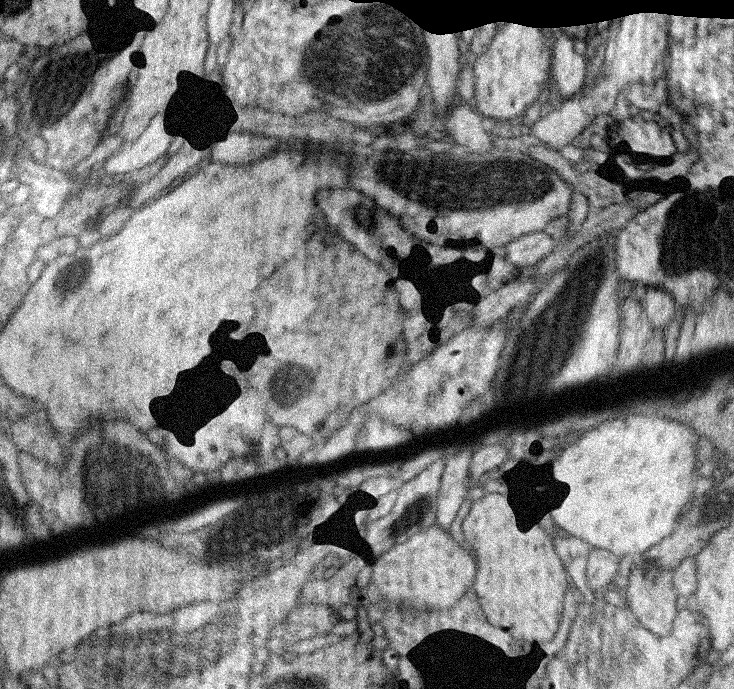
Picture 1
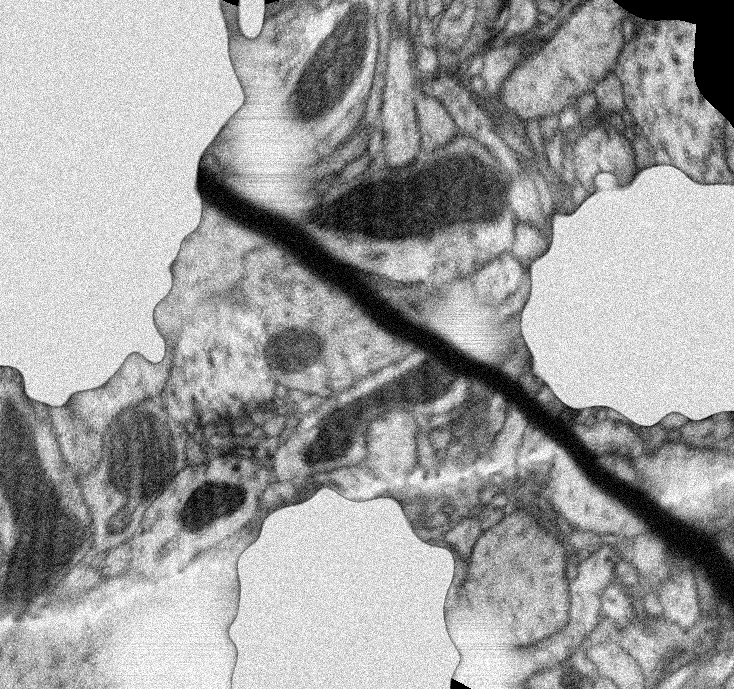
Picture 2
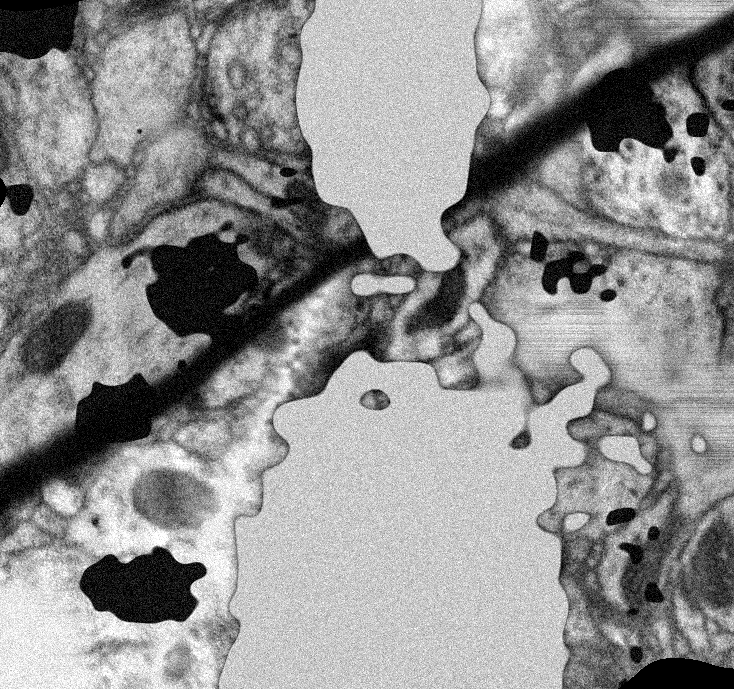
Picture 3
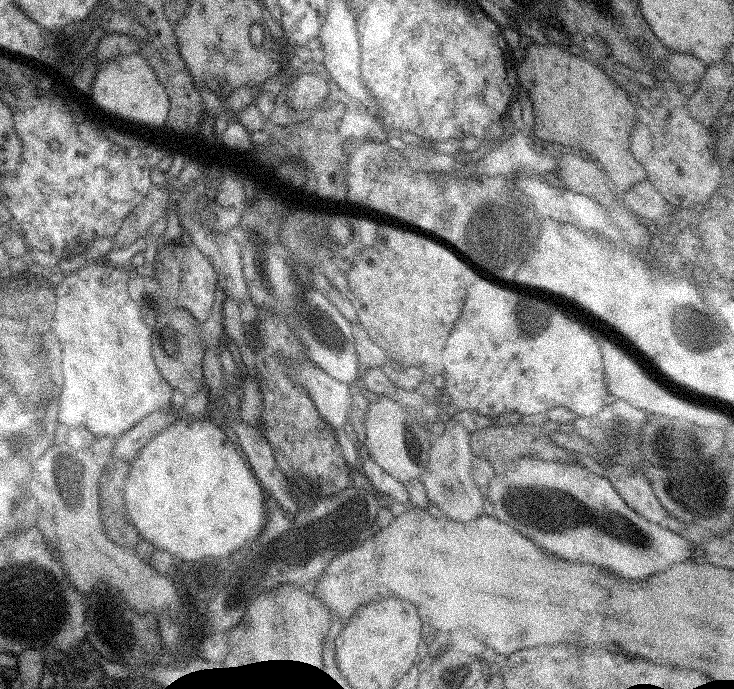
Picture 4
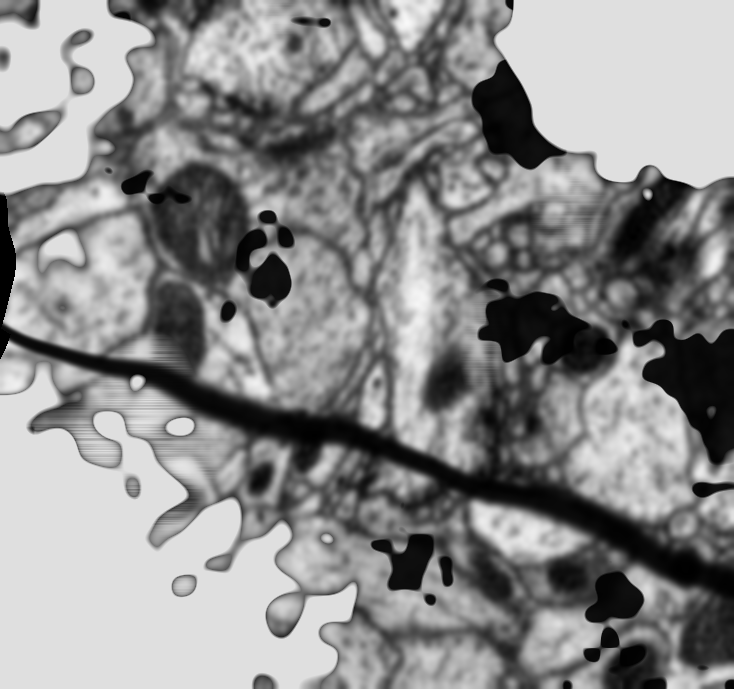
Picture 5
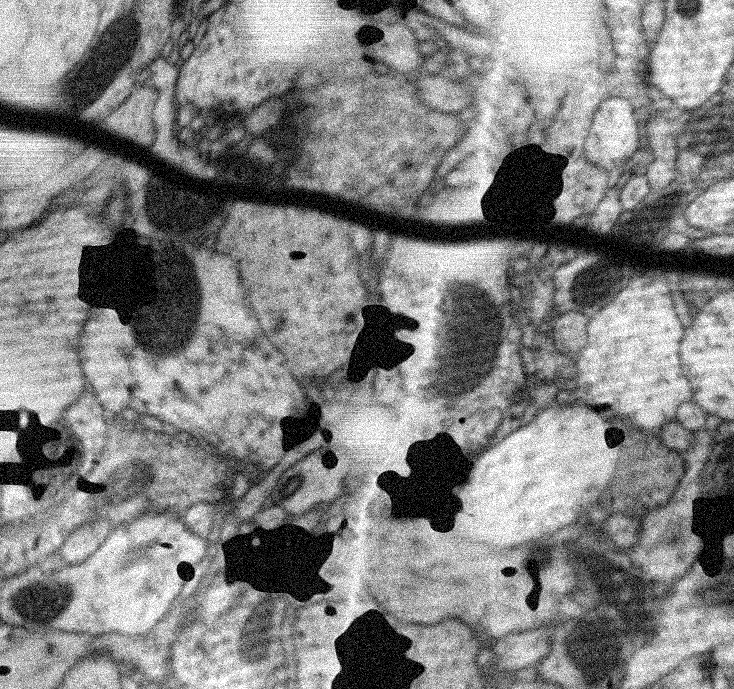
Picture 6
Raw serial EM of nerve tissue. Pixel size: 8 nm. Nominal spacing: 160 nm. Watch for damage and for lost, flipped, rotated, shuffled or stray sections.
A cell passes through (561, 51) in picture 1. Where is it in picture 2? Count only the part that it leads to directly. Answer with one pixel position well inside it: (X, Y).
(496, 64)

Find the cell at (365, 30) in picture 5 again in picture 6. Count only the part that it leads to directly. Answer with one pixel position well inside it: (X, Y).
(393, 42)

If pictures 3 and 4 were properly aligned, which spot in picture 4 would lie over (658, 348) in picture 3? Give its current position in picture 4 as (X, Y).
(103, 365)

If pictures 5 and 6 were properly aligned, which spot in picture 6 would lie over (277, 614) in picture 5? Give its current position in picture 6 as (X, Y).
(272, 612)

